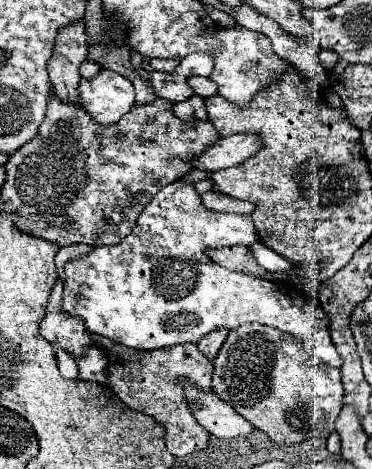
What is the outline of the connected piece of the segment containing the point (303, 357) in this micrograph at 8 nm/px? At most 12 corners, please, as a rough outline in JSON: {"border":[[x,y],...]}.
{"border":[[229,332],[213,392],[275,444],[327,438],[341,374],[291,334]]}

